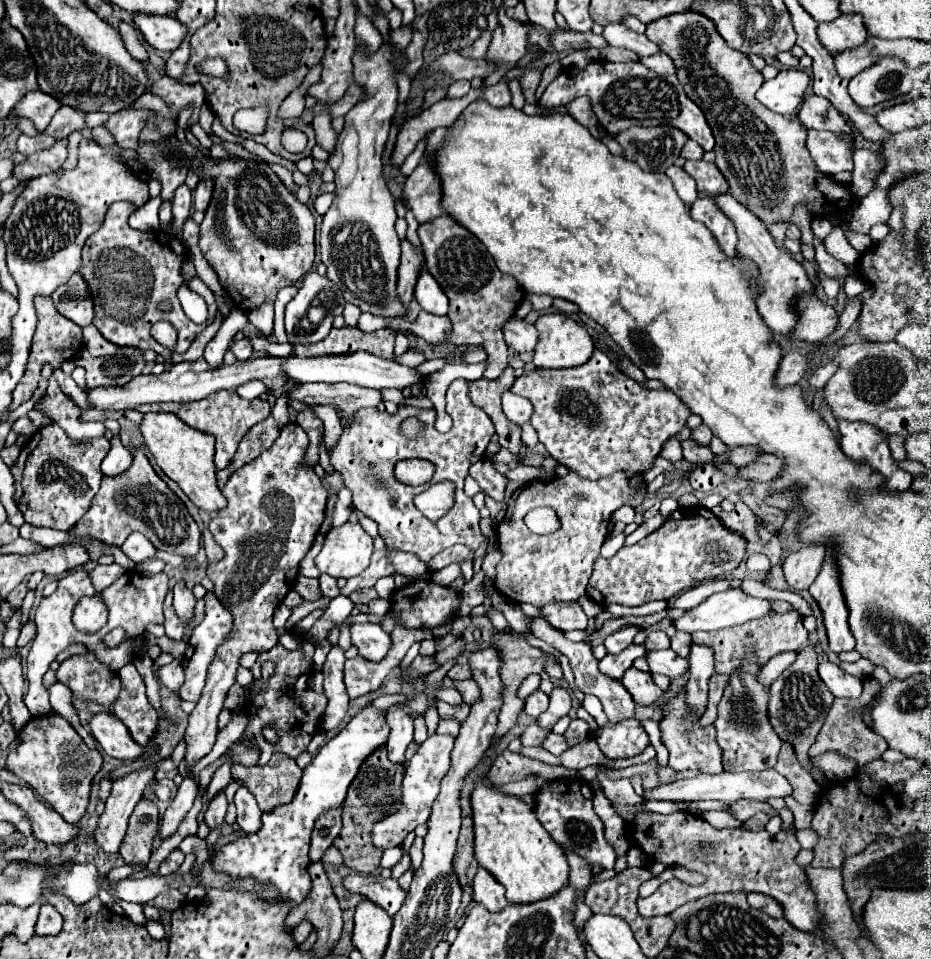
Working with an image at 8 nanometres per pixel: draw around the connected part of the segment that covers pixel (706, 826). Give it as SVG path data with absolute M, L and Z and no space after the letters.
M598 771L596 779L602 785L604 795L620 811L620 817L630 825L634 843L654 861L668 865L682 865L686 869L706 875L706 883L700 887L690 887L678 879L666 881L650 897L638 899L638 911L644 917L668 915L680 905L706 897L710 893L732 893L732 891L756 891L774 897L784 907L784 917L806 933L816 933L822 925L822 917L816 907L816 895L810 891L810 883L804 867L796 863L800 845L792 831L780 831L778 835L768 835L768 831L746 831L746 829L714 829L708 821L694 817L688 821L690 813L678 811L670 815L640 813L632 815L630 809L640 807L642 797L638 797L630 785L630 779L610 779L604 771Z

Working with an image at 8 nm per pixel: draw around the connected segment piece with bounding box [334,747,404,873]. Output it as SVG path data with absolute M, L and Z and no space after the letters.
M382 747L382 751L376 751L374 755L368 757L368 761L364 761L364 767L360 767L356 779L352 781L346 801L344 801L342 829L334 837L334 845L340 849L344 857L344 865L350 867L352 871L372 873L380 865L380 851L372 847L372 841L368 839L368 835L376 819L382 819L384 815L392 813L400 805L402 777L404 777L404 765L396 767L394 763L388 763L386 747Z

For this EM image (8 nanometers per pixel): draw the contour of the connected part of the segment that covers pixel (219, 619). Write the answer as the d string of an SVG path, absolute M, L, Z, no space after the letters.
M206 593L204 597L206 601L206 617L204 621L194 629L194 635L186 647L186 653L184 653L184 661L182 661L182 667L186 671L186 681L180 689L180 697L184 701L198 701L200 695L202 695L202 689L204 689L204 683L206 683L206 671L208 671L208 665L212 662L217 647L223 643L223 641L229 636L232 631L233 617L231 613L220 605L220 601L216 599L214 593Z

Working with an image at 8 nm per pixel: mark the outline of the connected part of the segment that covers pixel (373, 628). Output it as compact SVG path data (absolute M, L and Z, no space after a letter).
M356 623L352 625L352 643L360 655L368 661L382 661L392 645L390 635L378 623Z

